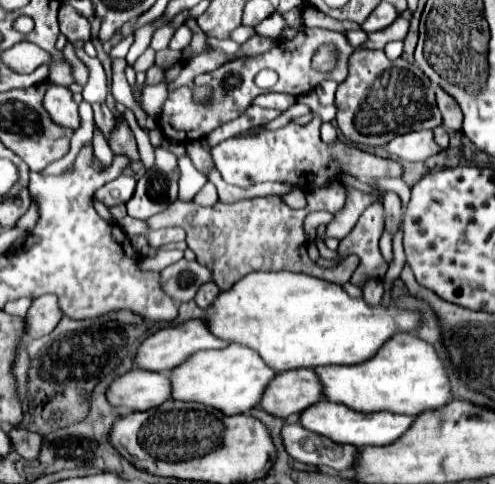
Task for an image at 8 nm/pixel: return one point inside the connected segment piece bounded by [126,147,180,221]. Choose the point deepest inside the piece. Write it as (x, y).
(158, 187)

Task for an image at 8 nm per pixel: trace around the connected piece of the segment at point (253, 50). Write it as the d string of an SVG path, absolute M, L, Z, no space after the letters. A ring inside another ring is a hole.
M254 35L252 39L248 39L248 41L242 45L240 55L248 55L248 57L250 57L250 55L260 55L260 53L270 51L274 45L276 45L274 39L262 37L262 35Z

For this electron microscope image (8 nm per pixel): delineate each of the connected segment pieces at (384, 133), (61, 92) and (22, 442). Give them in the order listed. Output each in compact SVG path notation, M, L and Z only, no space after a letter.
M356 49L350 57L350 71L344 83L336 89L336 121L346 141L358 147L378 147L386 145L396 133L410 133L418 129L434 129L442 125L442 115L434 101L434 91L430 87L430 79L414 65L404 61L402 57L390 61L384 51L372 49Z
M44 81L46 83L46 95L44 95L44 109L50 113L50 117L58 123L58 125L66 125L72 129L78 129L80 125L80 117L78 117L78 105L72 101L72 93L68 91L68 87L60 87L52 81Z
M12 429L10 439L14 445L14 451L24 459L38 459L42 437L36 433L28 433L26 429Z

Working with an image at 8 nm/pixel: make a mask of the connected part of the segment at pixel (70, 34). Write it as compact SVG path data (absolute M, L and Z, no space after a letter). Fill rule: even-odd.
M70 5L60 7L58 21L60 21L60 33L64 33L70 43L90 39L90 23L88 23L88 19L76 15L76 11Z

